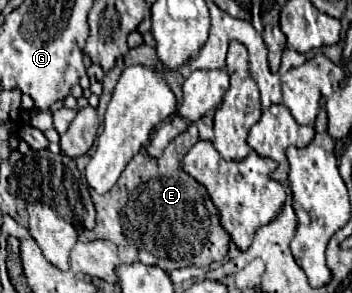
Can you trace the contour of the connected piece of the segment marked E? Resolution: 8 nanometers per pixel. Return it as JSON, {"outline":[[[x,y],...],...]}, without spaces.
{"outline":[[[191,124],[169,142],[159,158],[151,158],[145,148],[141,149],[107,194],[91,192],[97,210],[97,226],[91,232],[83,232],[79,240],[109,240],[117,244],[123,264],[143,262],[147,266],[159,266],[165,272],[189,264],[205,268],[213,262],[221,262],[227,256],[231,238],[223,230],[219,212],[205,186],[181,168],[181,158],[197,140],[197,126]]]}

